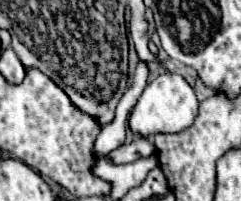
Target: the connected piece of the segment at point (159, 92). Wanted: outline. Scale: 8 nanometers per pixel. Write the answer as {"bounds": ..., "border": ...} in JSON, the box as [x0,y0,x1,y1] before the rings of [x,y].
{"bounds":[128,73,198,139],"border":[[[164,73],[158,75],[154,81],[150,81],[138,99],[136,107],[130,113],[128,125],[132,133],[140,133],[140,137],[150,139],[156,133],[180,133],[186,127],[192,125],[194,117],[198,113],[198,99],[194,89],[186,83],[184,77],[176,73]]]}

